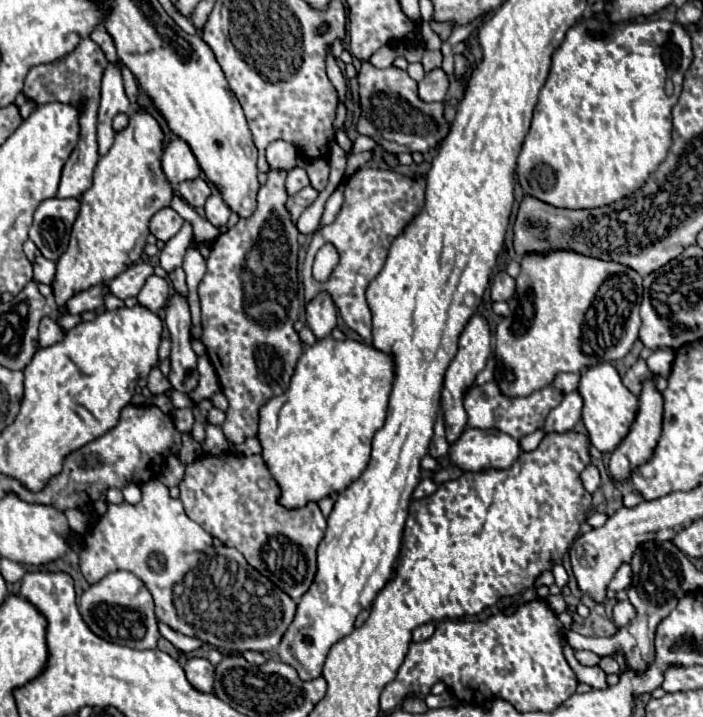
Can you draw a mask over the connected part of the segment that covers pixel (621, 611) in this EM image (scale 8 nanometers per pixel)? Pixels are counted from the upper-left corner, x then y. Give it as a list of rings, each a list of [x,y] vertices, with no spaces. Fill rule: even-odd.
[[[618,602],[614,606],[614,624],[616,628],[626,626],[626,622],[630,622],[634,618],[634,606],[630,606],[630,602]]]

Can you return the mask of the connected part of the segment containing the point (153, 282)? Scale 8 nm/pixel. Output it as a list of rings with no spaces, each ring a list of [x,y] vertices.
[[[156,274],[150,276],[144,284],[144,288],[140,290],[140,294],[136,296],[138,298],[138,304],[148,308],[150,312],[158,312],[160,308],[166,306],[168,302],[168,294],[170,294],[170,286],[164,278],[158,278]]]

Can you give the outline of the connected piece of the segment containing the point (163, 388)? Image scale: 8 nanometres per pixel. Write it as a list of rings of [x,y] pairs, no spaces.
[[[156,364],[150,374],[148,374],[148,390],[152,394],[162,394],[162,392],[168,392],[172,386],[168,382],[168,378],[160,372],[160,364]]]

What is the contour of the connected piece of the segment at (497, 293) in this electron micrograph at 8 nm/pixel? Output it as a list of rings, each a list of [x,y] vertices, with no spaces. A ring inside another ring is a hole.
[[[498,272],[494,282],[492,282],[492,300],[510,300],[510,296],[514,294],[516,282],[514,278],[510,278],[506,272]]]

